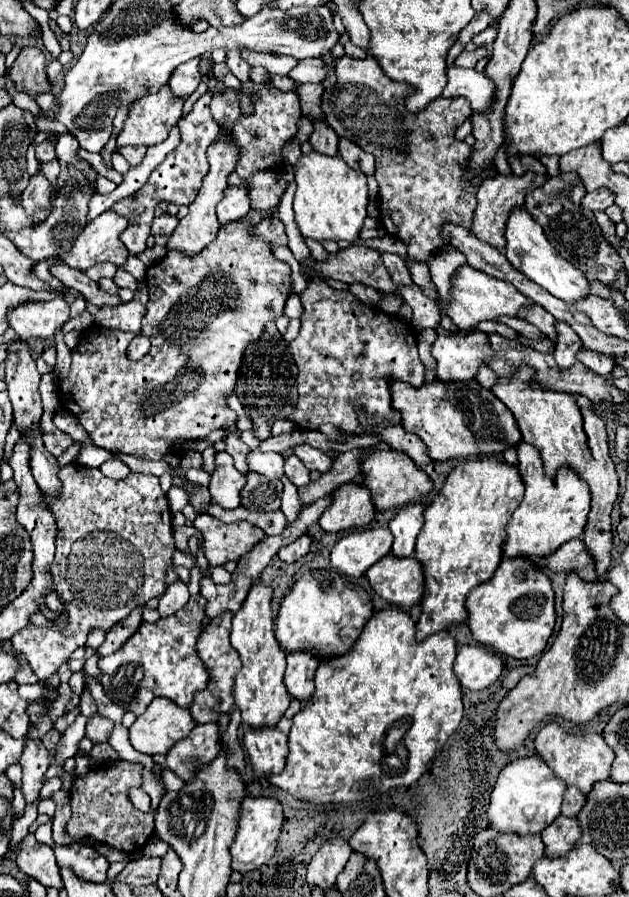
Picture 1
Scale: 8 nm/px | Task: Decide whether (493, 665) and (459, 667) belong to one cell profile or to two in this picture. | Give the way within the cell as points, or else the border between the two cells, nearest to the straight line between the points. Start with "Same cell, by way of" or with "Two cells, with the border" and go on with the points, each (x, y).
Same cell, by way of (474, 670)

